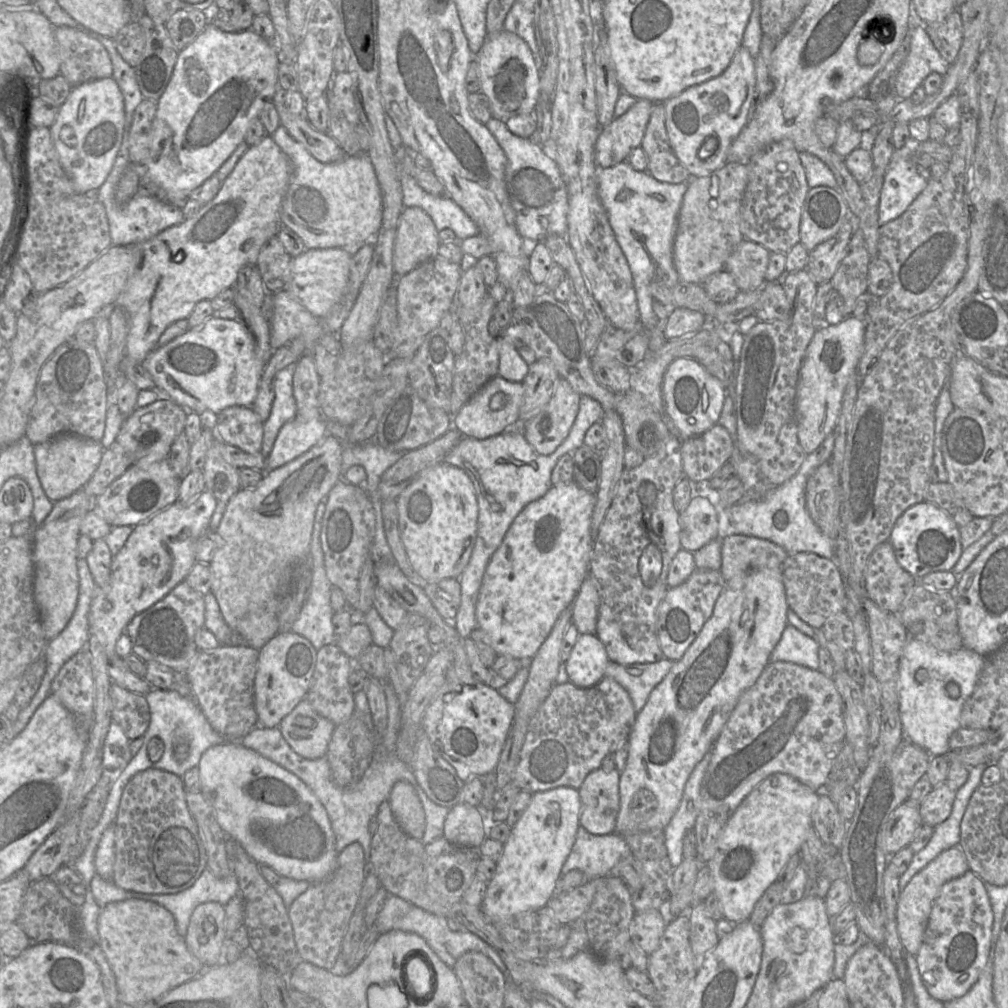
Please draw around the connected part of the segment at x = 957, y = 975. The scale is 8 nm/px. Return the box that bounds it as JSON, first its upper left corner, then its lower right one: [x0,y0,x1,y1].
[916,870,994,1003]

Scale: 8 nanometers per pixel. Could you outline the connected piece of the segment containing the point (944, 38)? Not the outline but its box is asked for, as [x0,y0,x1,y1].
[924,10,963,64]

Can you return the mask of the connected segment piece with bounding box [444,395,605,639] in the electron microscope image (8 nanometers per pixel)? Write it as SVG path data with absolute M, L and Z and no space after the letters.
M581 396L579 412L567 438L547 456L539 454L527 442L523 434L525 423L517 423L516 428L483 440L463 436L445 457L445 463L464 470L470 477L479 508L475 545L469 562L459 577L461 604L454 626L462 638L470 638L471 633L477 628L476 604L484 574L510 525L525 506L549 491L552 487L551 474L558 460L584 445L587 430L594 423L601 422L604 412L597 400L590 396Z

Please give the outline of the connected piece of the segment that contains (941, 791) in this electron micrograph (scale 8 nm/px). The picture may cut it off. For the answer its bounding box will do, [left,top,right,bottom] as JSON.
[920,782,956,828]

